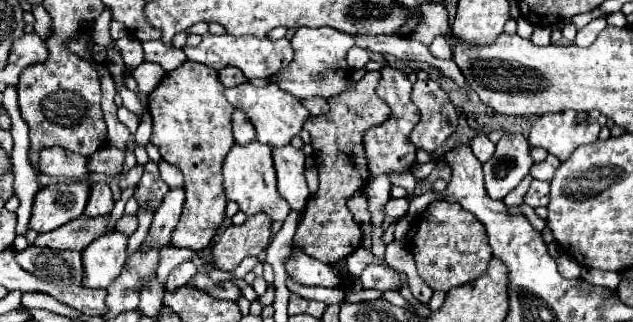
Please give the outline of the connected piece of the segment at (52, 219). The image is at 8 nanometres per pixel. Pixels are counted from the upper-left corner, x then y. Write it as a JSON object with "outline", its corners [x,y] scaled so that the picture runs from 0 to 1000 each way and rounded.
{"outline":[[[104,565],[66,584],[54,615],[47,702],[57,720],[79,720],[133,665],[142,609],[139,565]]]}

